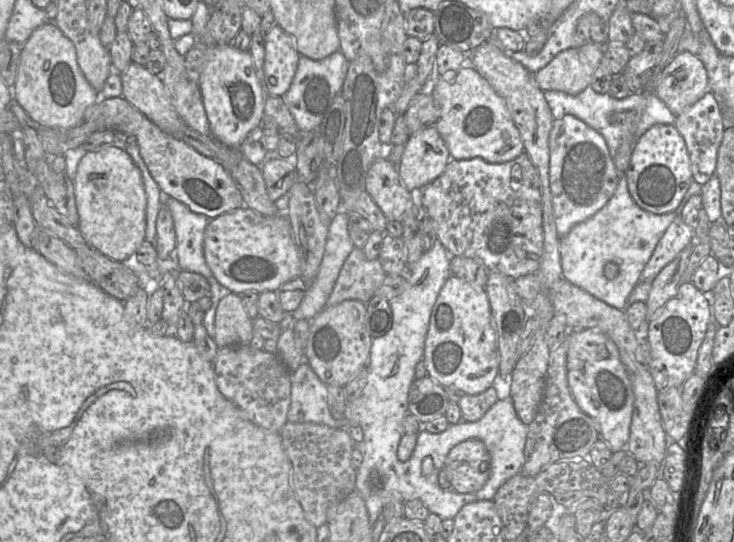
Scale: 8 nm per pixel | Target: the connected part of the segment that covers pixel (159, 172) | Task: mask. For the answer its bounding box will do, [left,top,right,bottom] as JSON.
[83,97,246,219]

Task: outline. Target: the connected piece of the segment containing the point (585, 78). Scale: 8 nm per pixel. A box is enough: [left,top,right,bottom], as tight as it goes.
[533,46,604,95]

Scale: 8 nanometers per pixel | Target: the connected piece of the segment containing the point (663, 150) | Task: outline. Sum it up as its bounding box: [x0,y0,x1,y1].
[625,124,692,214]

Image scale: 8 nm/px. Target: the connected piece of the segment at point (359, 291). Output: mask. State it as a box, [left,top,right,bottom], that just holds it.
[326,248,386,307]

